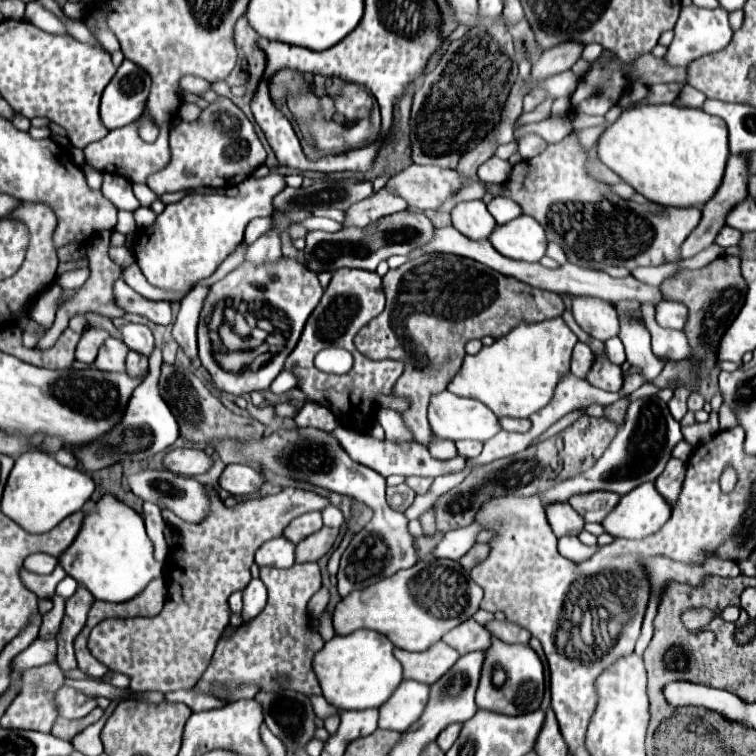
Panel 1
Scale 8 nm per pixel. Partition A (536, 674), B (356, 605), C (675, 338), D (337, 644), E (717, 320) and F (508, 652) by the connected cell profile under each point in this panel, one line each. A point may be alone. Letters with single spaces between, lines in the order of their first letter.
A F
B
C
D
E

